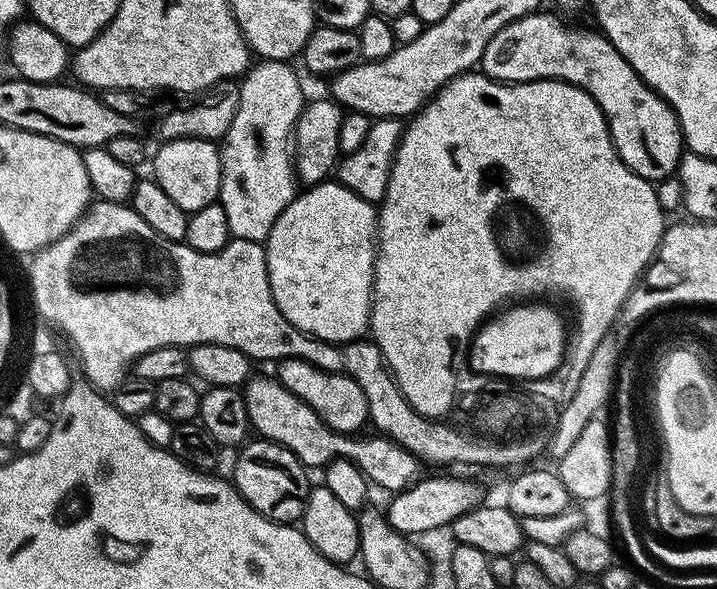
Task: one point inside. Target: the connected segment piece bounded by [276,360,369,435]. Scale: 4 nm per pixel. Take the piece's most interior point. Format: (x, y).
(339, 401)

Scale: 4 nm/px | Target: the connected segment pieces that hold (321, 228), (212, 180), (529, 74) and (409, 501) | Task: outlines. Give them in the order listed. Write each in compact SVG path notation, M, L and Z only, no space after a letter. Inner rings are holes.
M325 182L309 187L307 190L301 191L292 201L292 205L280 215L278 222L272 228L272 233L268 235L266 247L270 286L276 299L276 305L295 328L305 332L308 336L317 336L320 340L325 340L327 344L353 344L355 340L365 339L372 323L372 301L376 286L376 254L378 251L378 212L369 200L364 200L348 188L343 188L338 182Z
M170 140L156 156L154 179L175 204L189 214L206 210L206 206L217 203L222 190L224 157L221 149L211 140Z
M537 14L516 20L508 24L486 46L484 56L480 59L479 67L483 75L498 84L529 84L539 80L561 80L564 84L578 86L604 111L604 117L608 119L608 128L612 132L612 141L618 150L620 160L634 174L638 174L643 180L661 182L677 175L680 160L686 153L686 145L683 130L680 128L680 120L674 109L654 91L646 81L635 72L622 58L622 54L608 41L607 36L599 31L579 32L552 16Z
M454 478L421 479L411 488L397 493L386 513L388 522L401 535L415 536L426 534L440 528L451 527L456 520L466 513L473 512L485 505L486 494L474 480L456 480Z

